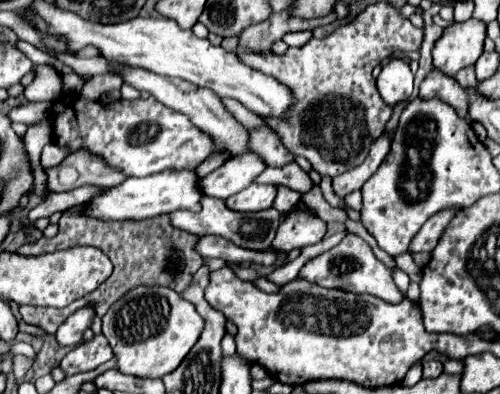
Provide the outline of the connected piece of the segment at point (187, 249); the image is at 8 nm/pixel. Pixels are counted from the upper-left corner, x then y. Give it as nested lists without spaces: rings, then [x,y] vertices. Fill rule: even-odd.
[[[76,205],[74,209],[66,209],[58,221],[60,229],[52,239],[42,237],[34,243],[30,241],[28,245],[20,247],[18,253],[42,255],[42,253],[52,253],[56,249],[68,249],[74,245],[94,245],[94,247],[102,249],[114,263],[112,275],[98,287],[98,291],[92,291],[92,295],[86,295],[84,299],[70,303],[64,309],[22,305],[20,313],[26,323],[38,325],[46,333],[56,333],[60,323],[64,323],[64,319],[68,315],[72,315],[74,311],[78,311],[84,305],[94,305],[96,315],[102,317],[108,311],[108,307],[112,307],[112,303],[116,303],[116,299],[126,295],[132,287],[162,285],[162,287],[174,289],[178,293],[182,293],[184,289],[190,287],[194,273],[202,267],[202,257],[200,257],[200,253],[196,253],[198,235],[188,235],[188,231],[180,231],[180,229],[172,227],[168,215],[160,215],[160,217],[152,217],[152,219],[144,219],[144,221],[134,221],[134,219],[102,221],[102,219],[86,215],[84,209],[86,209],[86,205]]]

